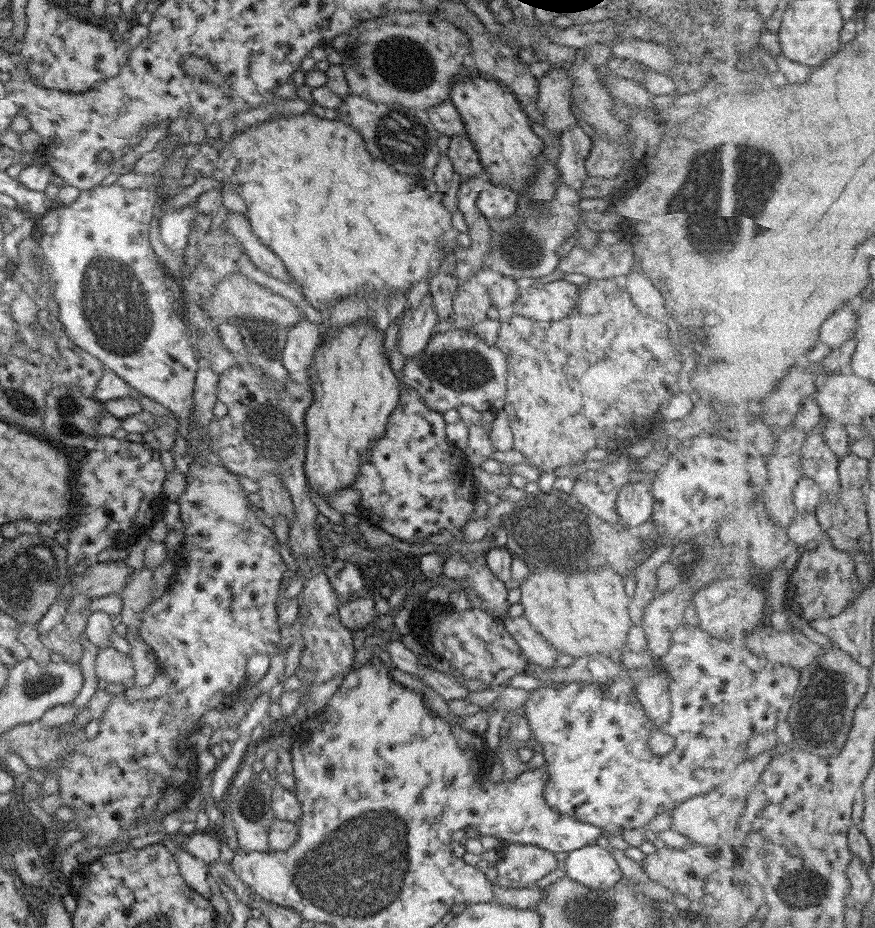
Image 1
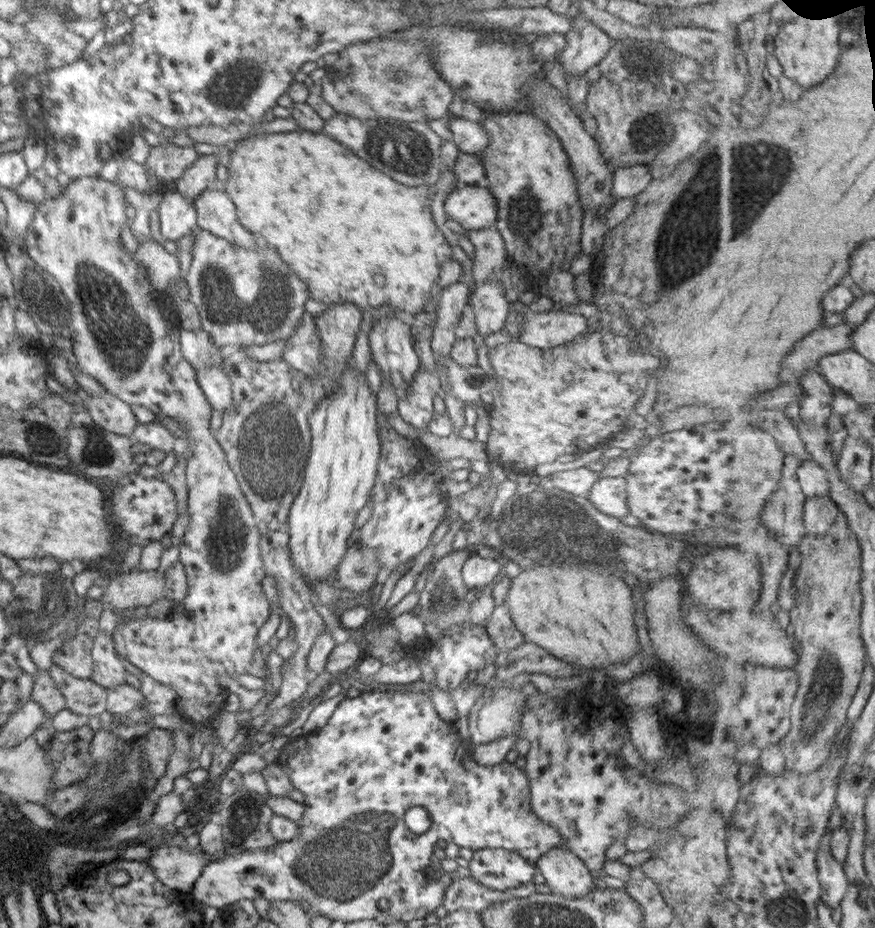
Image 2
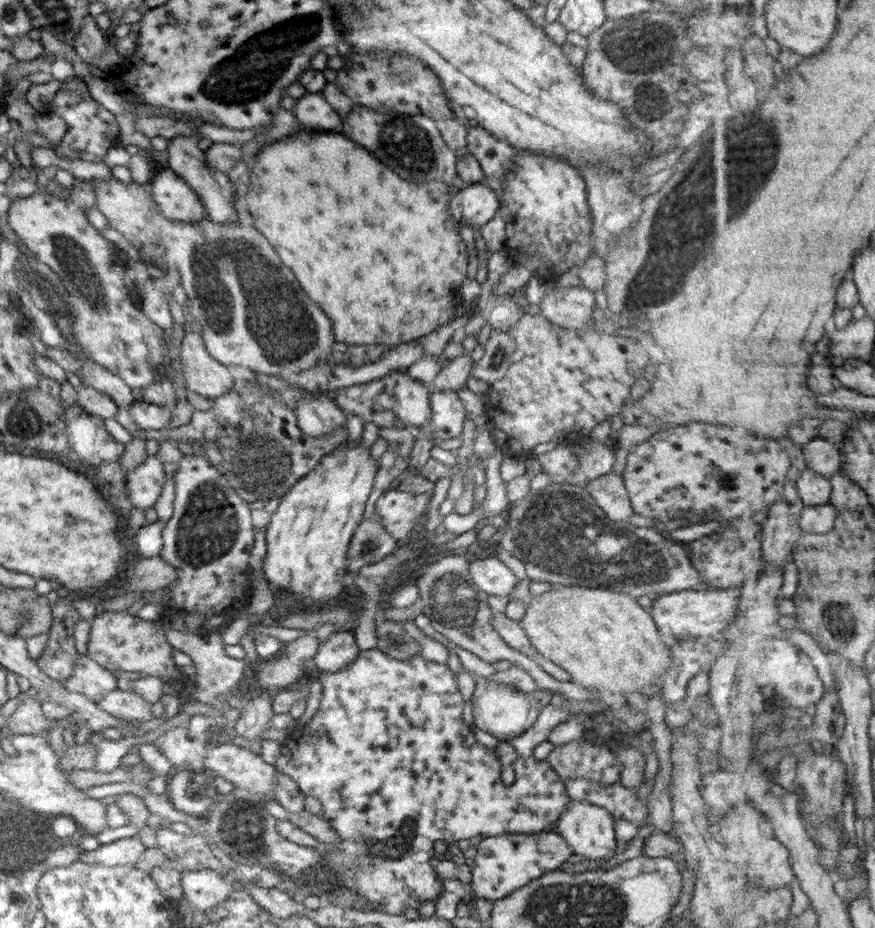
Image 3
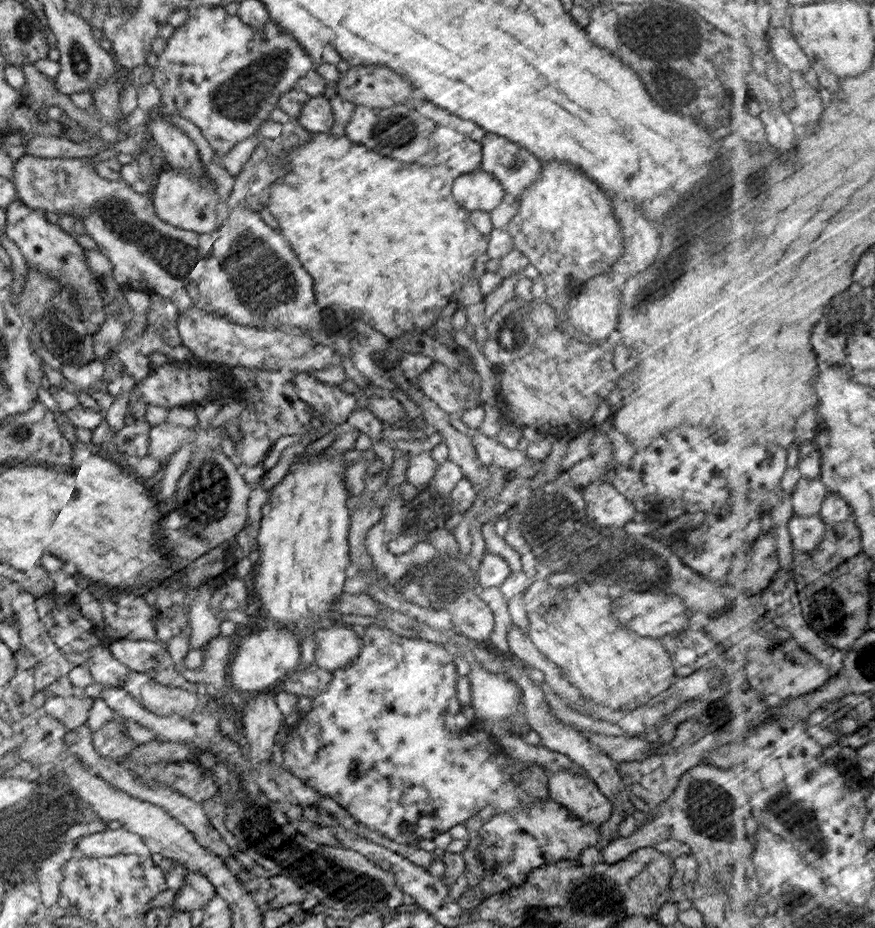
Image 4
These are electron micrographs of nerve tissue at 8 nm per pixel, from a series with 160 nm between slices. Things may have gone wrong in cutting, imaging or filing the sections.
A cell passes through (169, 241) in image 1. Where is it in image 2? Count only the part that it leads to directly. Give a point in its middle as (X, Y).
(176, 217)

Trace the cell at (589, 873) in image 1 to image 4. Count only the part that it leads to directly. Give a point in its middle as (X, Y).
(572, 789)

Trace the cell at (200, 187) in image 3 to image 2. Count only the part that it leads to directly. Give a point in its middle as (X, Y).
(215, 212)

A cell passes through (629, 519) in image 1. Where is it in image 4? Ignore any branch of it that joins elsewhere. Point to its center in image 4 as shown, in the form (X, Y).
(606, 507)

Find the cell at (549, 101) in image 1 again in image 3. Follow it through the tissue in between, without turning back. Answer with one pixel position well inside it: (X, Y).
(583, 13)

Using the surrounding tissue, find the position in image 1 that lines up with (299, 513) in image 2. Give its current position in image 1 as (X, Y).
(304, 480)

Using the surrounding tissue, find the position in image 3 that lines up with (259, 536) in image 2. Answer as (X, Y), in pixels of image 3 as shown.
(247, 525)

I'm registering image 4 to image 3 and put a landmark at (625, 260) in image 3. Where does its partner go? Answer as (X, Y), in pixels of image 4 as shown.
(639, 253)

